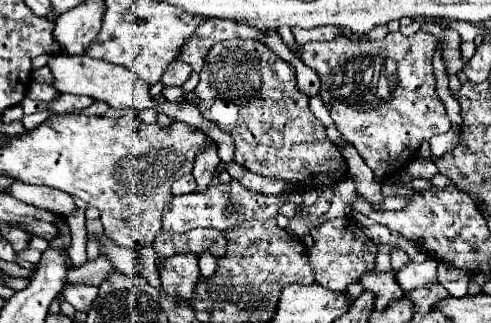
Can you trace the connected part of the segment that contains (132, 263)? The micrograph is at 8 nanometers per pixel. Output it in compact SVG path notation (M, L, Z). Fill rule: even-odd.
M102 236L100 244L102 244L102 252L112 260L116 270L128 276L138 276L138 252L134 248L116 246L108 236Z

